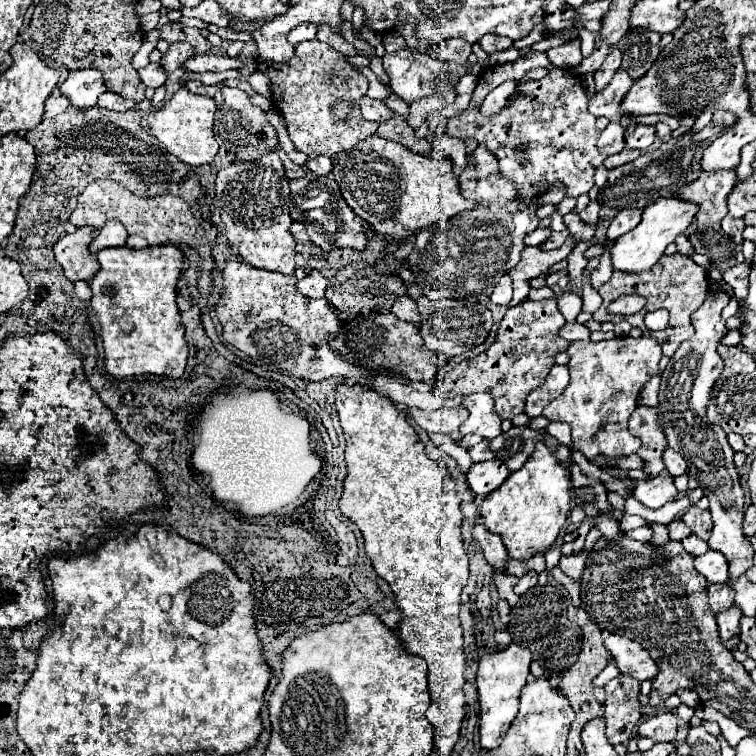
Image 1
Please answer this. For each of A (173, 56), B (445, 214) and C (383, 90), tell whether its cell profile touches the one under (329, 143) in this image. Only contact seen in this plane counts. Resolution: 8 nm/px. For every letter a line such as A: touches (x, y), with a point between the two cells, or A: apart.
A: touches (187, 59)
B: touches (355, 144)
C: touches (362, 75)

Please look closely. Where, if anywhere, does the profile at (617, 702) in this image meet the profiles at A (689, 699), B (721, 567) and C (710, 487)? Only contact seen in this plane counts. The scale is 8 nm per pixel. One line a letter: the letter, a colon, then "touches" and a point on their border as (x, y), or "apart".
A: apart
B: apart
C: apart

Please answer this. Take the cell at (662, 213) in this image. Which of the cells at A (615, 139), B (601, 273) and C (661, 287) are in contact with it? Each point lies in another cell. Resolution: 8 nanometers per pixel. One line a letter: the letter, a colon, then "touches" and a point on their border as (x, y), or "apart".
A: apart
B: touches (610, 255)
C: touches (640, 271)

